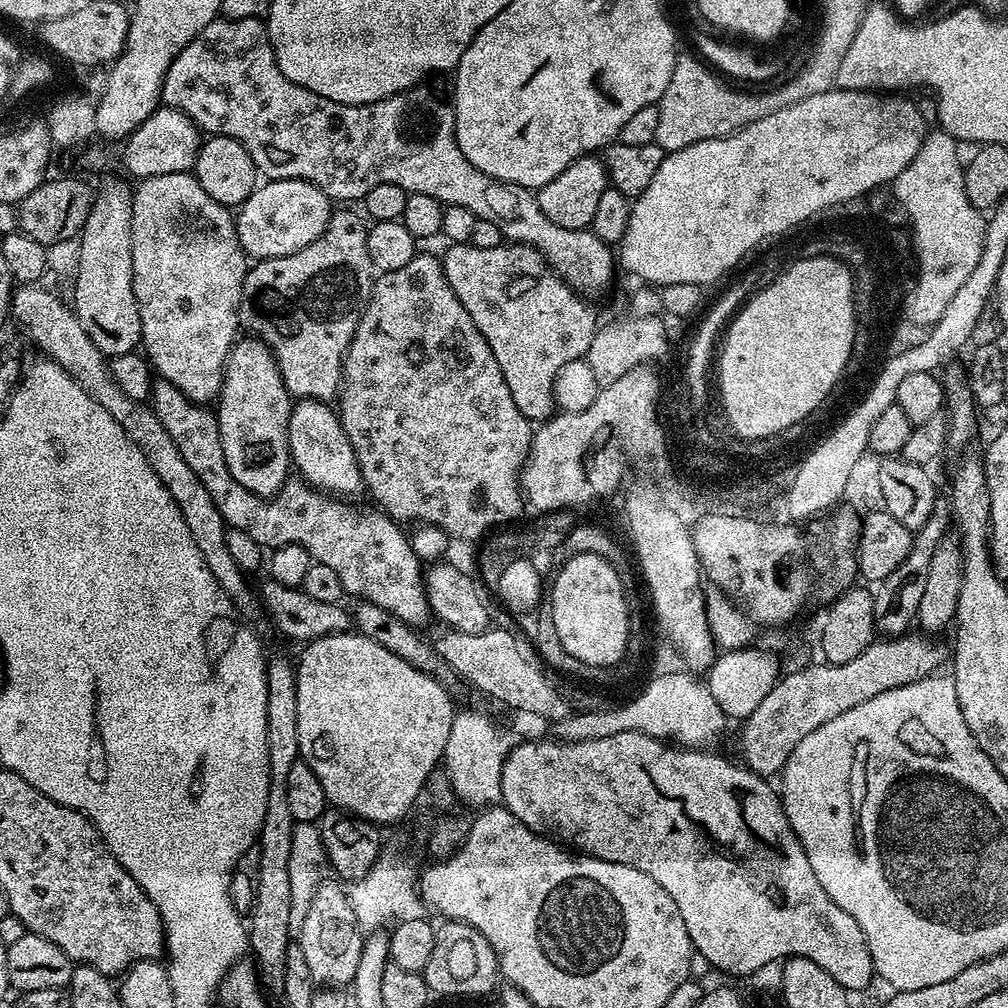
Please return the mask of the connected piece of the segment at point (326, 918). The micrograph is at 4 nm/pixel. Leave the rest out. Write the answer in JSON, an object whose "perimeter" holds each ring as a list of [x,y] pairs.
{"perimeter":[[[321,882],[316,885],[312,901],[298,926],[298,943],[306,958],[313,985],[340,990],[351,985],[355,970],[358,969],[359,954],[362,952],[365,937],[356,933],[358,925],[352,901],[346,895],[345,889],[343,892],[339,888],[341,885],[336,884]]]}

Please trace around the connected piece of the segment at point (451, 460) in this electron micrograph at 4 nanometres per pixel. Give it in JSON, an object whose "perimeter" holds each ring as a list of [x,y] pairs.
{"perimeter":[[[418,254],[410,258],[410,262],[402,266],[402,270],[385,272],[375,277],[372,297],[364,305],[364,313],[360,316],[354,338],[344,355],[344,375],[338,393],[338,415],[340,424],[346,432],[346,438],[350,440],[350,446],[356,455],[366,492],[381,504],[377,505],[393,520],[397,522],[420,520],[416,522],[421,525],[438,526],[447,532],[449,537],[476,542],[497,526],[508,526],[519,521],[520,511],[525,511],[526,501],[518,485],[524,462],[528,458],[528,451],[532,448],[533,425],[524,417],[522,410],[514,406],[514,398],[510,398],[510,390],[506,386],[506,378],[502,378],[502,370],[494,358],[494,350],[490,350],[486,338],[480,333],[478,326],[474,326],[470,314],[466,314],[466,306],[458,302],[446,278],[439,255]]]}

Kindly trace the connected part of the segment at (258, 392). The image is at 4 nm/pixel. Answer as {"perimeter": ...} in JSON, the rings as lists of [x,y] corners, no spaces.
{"perimeter":[[[237,339],[224,363],[224,381],[214,404],[216,425],[228,472],[255,496],[270,497],[290,474],[288,423],[293,397],[288,395],[276,359],[263,340]]]}

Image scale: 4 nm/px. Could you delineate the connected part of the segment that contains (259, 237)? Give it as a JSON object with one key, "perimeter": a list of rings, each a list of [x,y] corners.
{"perimeter":[[[268,180],[251,192],[235,213],[236,233],[244,255],[253,261],[294,254],[314,242],[334,211],[325,192],[305,180]]]}

